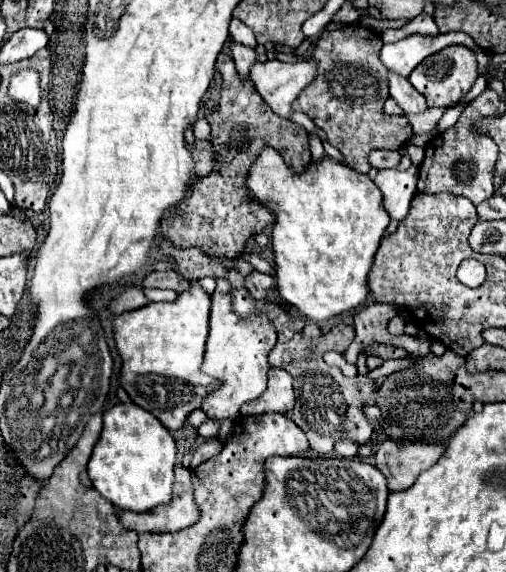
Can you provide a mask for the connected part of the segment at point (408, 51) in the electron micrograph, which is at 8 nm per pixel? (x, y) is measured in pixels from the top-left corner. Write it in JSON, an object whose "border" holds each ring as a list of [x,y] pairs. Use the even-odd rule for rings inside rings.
{"border":[[[439,33],[435,37],[425,37],[425,35],[409,35],[401,41],[395,41],[395,43],[389,43],[389,45],[383,45],[381,53],[379,53],[379,59],[381,63],[401,75],[401,77],[409,77],[409,73],[429,55],[441,51],[443,47],[449,47],[449,45],[465,45],[469,49],[477,49],[477,43],[465,35],[465,33]]]}

